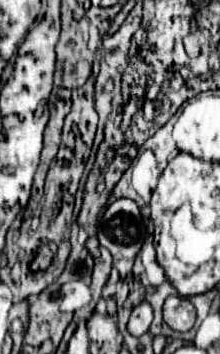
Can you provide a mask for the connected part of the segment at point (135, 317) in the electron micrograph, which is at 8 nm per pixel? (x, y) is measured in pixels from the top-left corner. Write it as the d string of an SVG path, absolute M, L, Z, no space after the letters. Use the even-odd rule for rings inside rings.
M140 302L134 310L132 310L132 316L130 316L130 322L128 322L128 332L132 336L140 336L144 332L148 332L150 324L152 324L152 306L150 302Z

